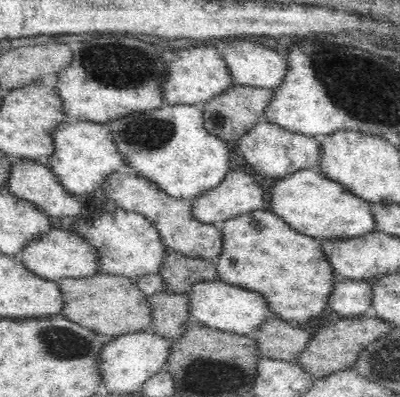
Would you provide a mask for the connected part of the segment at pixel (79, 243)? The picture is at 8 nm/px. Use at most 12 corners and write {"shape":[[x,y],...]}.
{"shape":[[74,230],[31,238],[18,257],[40,278],[99,272],[94,249]]}

